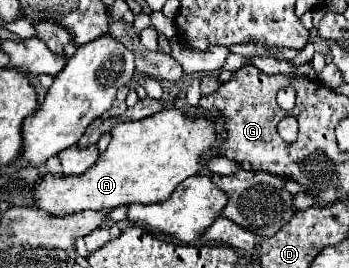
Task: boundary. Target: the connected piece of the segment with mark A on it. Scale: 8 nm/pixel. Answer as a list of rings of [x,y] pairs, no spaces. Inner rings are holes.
[[[175,106],[139,122],[119,122],[111,136],[105,154],[83,176],[43,176],[35,186],[35,206],[61,216],[79,210],[113,210],[127,204],[165,202],[185,178],[199,172],[201,156],[217,140],[213,118],[189,116]]]

